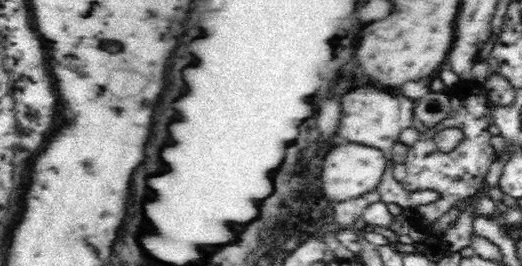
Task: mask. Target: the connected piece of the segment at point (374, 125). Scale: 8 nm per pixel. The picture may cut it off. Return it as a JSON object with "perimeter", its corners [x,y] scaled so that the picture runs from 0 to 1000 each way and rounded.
{"perimeter":[[[697,327],[655,365],[655,447],[648,470],[648,508],[663,523],[663,534],[680,538],[684,549],[716,553],[743,586],[751,553],[764,530],[768,500],[766,395],[751,342],[739,350],[716,327]]]}

